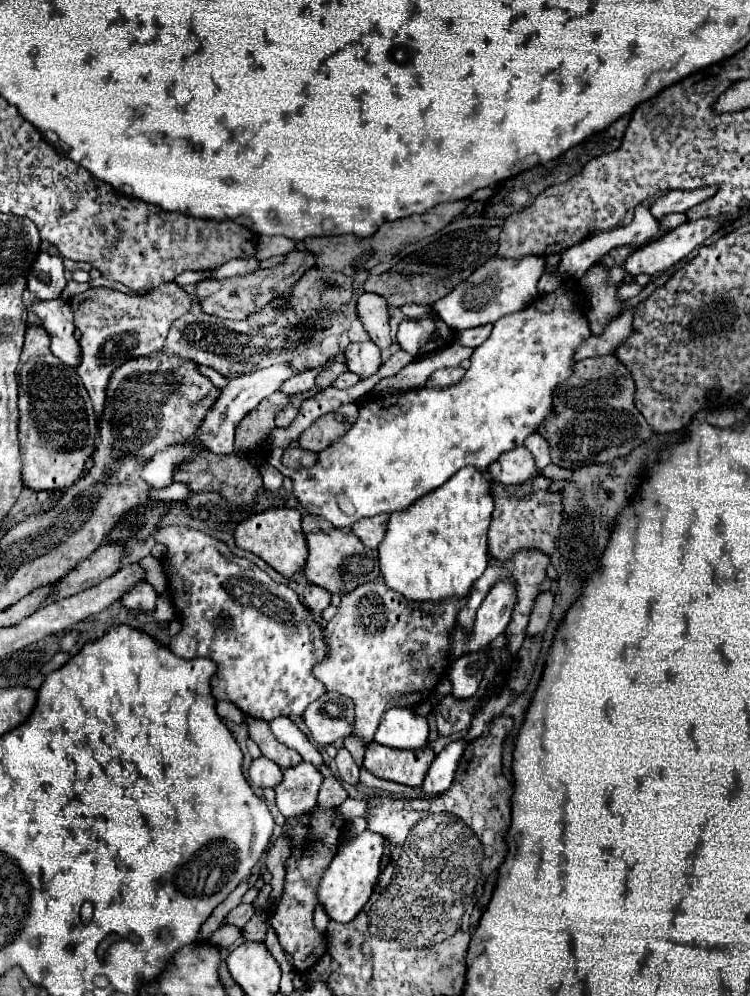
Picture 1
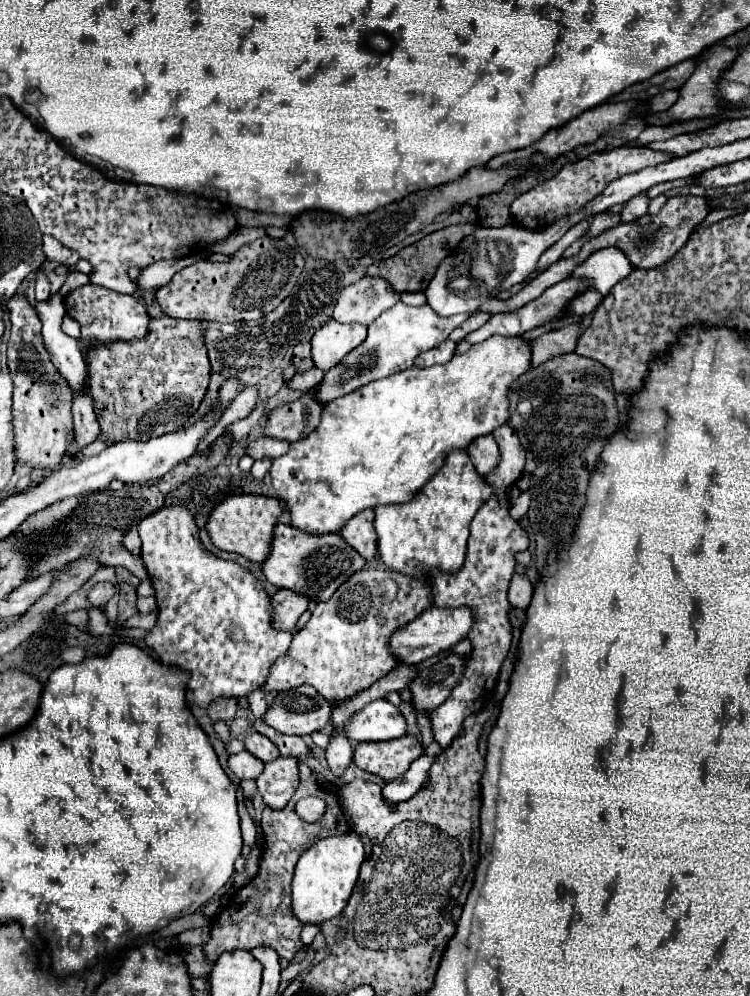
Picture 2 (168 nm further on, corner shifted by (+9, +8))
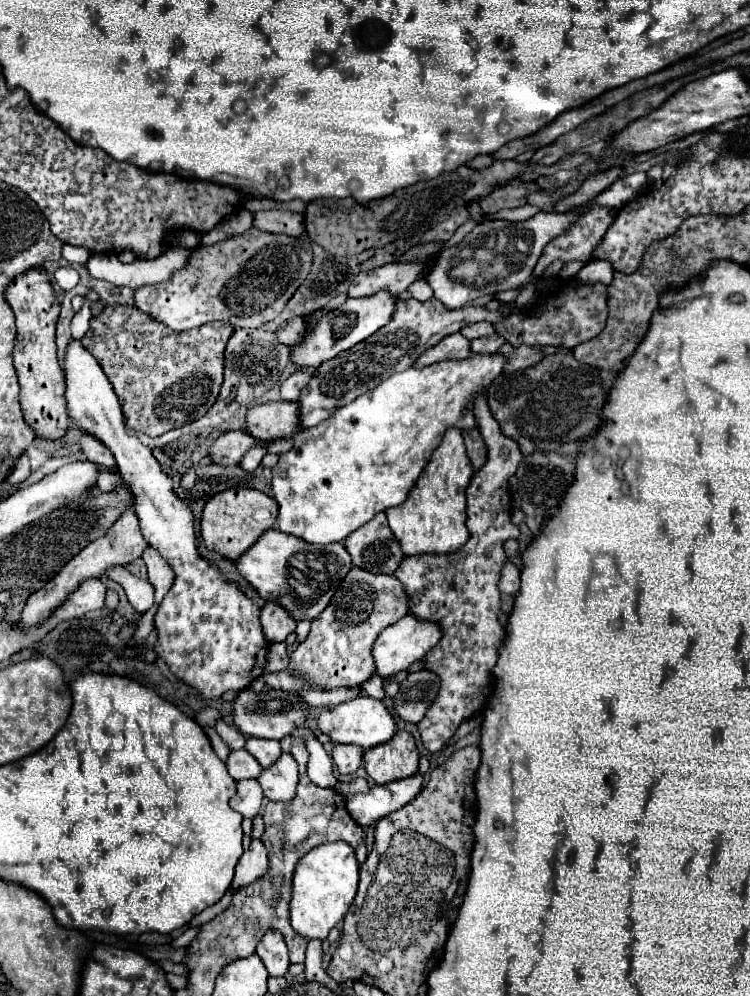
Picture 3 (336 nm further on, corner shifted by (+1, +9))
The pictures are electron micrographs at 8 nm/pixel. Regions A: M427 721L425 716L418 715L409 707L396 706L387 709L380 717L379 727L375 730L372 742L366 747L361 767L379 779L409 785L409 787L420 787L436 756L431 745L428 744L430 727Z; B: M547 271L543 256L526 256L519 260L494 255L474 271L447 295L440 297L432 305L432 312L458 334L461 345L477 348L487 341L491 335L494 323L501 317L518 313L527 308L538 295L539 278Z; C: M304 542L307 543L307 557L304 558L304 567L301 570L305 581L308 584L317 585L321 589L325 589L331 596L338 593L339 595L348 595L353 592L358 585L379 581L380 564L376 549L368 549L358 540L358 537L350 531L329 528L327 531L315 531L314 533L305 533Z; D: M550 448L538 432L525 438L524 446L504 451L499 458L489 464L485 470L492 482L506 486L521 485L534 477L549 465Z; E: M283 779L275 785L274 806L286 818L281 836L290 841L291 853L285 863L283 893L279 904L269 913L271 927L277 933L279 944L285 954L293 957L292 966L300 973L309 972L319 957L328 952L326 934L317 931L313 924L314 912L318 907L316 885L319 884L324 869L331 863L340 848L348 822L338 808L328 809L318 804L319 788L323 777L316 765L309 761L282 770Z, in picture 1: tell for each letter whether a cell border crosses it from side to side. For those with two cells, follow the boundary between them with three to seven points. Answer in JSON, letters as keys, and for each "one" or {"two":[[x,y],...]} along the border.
{"A":{"two":[[372,742],[395,748],[419,748],[428,745]]},"B":{"two":[[493,324],[488,322],[471,328],[465,328],[458,334]]},"C":"one","D":{"two":[[524,445],[533,458],[534,466],[540,470]]},"E":{"two":[[317,804],[302,814],[286,818]]}}

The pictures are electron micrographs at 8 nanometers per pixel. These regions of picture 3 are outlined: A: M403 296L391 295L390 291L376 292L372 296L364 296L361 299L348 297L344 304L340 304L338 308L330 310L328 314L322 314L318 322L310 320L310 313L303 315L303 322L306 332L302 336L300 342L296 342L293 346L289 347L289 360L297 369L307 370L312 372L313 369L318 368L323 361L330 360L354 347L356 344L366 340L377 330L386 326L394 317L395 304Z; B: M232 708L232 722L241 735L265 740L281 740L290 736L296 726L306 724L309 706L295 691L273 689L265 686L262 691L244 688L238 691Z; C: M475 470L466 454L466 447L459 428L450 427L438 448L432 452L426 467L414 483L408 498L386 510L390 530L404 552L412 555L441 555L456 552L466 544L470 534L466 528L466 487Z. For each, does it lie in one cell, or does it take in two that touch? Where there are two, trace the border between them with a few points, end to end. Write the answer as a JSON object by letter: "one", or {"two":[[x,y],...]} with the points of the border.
{"A":"one","B":"one","C":"one"}

